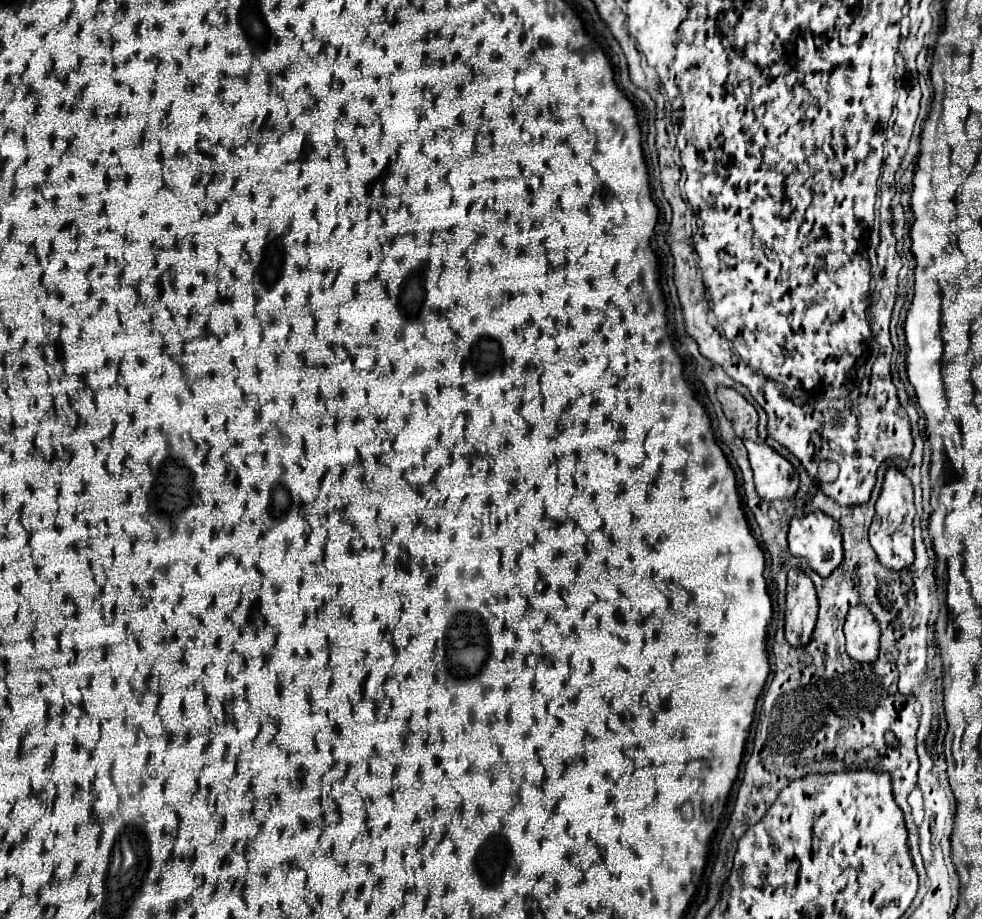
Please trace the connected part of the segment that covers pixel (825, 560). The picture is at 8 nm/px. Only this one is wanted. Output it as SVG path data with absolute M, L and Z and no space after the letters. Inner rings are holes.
M816 511L816 513L808 513L804 517L794 517L790 523L790 531L788 531L788 549L792 557L798 559L806 559L808 565L820 575L820 577L830 577L842 563L842 533L840 533L840 525Z

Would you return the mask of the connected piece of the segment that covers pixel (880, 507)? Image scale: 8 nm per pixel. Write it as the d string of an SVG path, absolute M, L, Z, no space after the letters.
M888 469L882 485L882 493L876 501L876 515L870 525L870 545L878 557L878 561L896 573L910 569L914 563L914 541L912 541L912 521L916 515L912 501L912 483L898 469Z

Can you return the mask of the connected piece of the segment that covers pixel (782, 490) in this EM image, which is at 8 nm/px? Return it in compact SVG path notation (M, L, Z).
M744 441L744 445L748 449L748 459L760 499L770 505L774 501L794 499L798 493L798 475L792 463L772 451L766 443Z

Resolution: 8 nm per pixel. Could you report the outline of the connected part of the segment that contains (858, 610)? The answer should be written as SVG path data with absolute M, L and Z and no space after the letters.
M856 605L848 611L844 623L846 653L858 663L874 663L878 657L880 627L866 607Z

